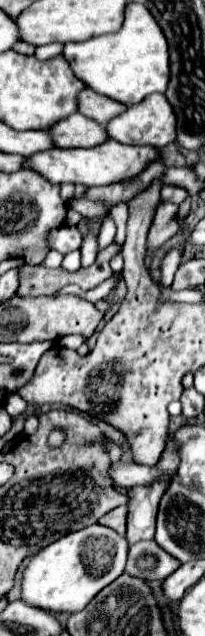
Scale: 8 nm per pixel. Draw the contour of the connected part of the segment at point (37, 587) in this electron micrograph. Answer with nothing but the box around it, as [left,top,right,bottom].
[23,524,129,612]

